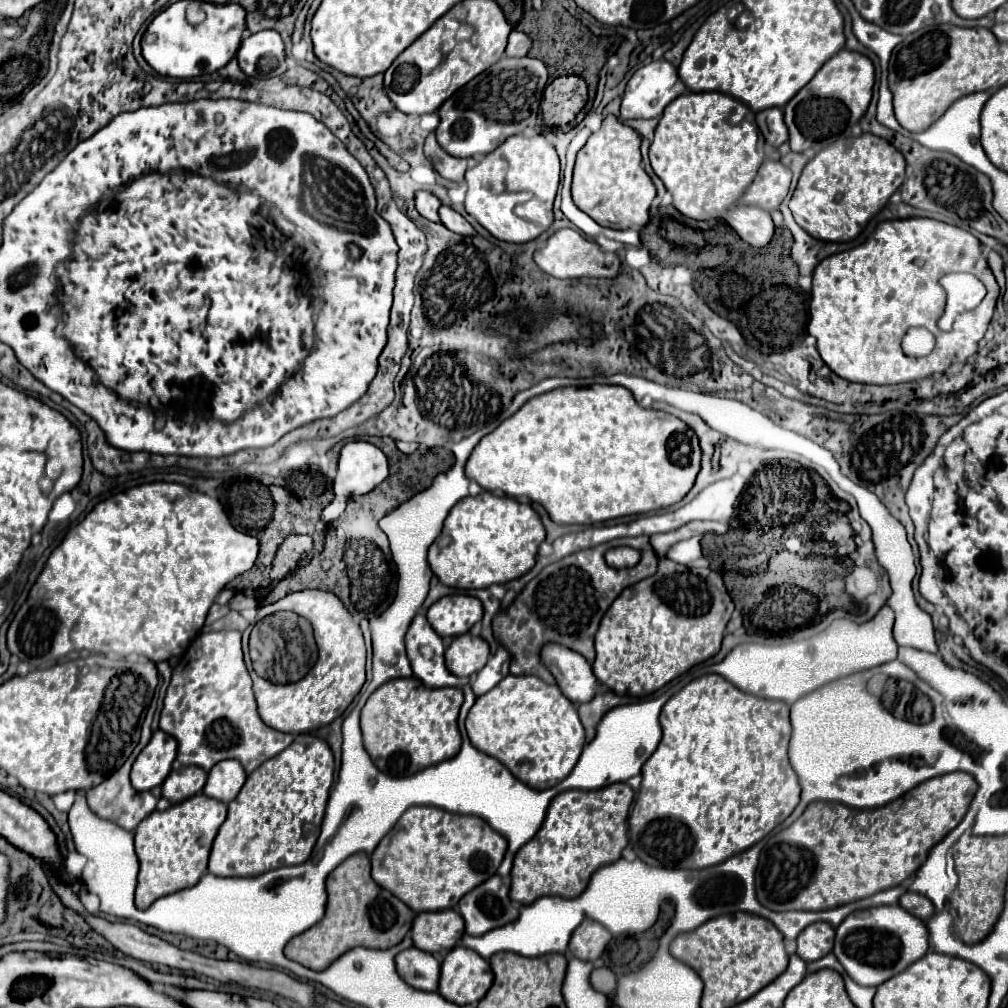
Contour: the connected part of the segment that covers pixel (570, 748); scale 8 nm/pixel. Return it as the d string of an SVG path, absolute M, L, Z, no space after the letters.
M507 675L491 691L477 697L475 705L467 715L465 729L471 743L479 751L499 759L519 781L533 789L553 787L563 781L575 767L585 745L585 731L579 721L577 707L561 693L557 685L549 685L535 675Z

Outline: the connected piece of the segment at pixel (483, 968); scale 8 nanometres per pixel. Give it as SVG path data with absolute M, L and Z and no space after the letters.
M457 945L441 963L439 993L457 1005L477 1003L493 983L489 961L473 953L473 949Z

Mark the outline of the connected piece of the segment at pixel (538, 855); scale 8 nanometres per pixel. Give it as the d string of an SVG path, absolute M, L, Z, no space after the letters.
M613 783L595 791L563 791L547 809L545 821L535 837L517 851L511 869L509 897L521 905L533 903L543 895L577 897L591 875L621 857L627 845L627 813L633 801L633 789L627 783Z

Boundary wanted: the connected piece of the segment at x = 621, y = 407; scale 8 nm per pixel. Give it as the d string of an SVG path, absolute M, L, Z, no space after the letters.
M591 385L561 387L529 399L515 415L477 443L467 459L465 475L484 490L500 490L509 497L525 495L543 505L555 523L591 525L679 503L693 487L699 465L697 435L683 421L663 411L639 407L625 387Z

